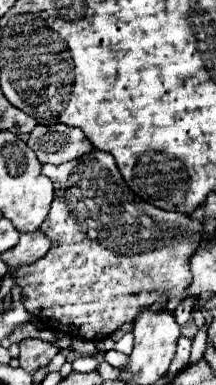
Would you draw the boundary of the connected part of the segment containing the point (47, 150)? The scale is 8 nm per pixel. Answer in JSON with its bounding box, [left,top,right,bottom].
[28,124,94,164]

